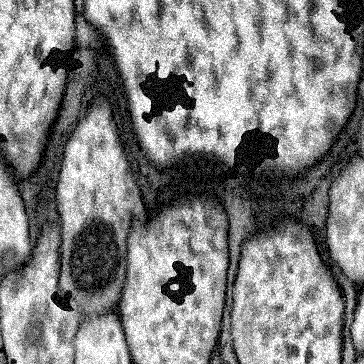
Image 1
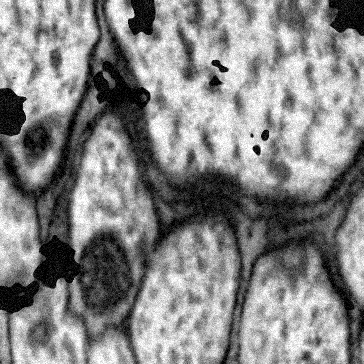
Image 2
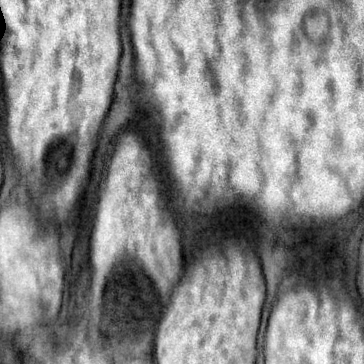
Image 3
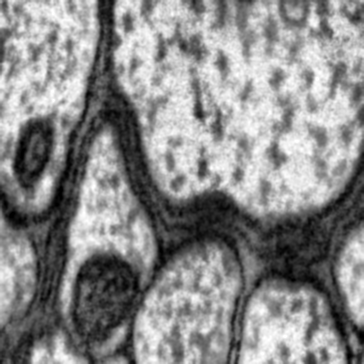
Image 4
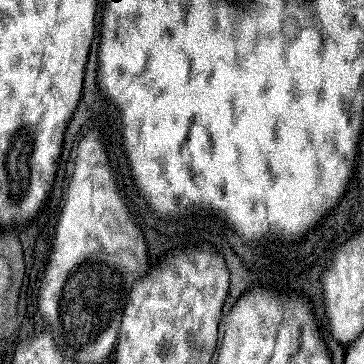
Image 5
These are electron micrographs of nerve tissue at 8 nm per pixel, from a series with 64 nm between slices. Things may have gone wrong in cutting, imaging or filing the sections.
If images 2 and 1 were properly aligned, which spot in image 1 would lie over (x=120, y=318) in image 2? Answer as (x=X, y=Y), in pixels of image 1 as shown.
(x=111, y=313)

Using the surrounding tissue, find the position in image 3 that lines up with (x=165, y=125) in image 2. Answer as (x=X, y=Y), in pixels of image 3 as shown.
(x=188, y=140)

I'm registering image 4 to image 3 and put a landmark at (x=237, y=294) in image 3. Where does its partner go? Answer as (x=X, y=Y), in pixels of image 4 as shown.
(x=213, y=280)

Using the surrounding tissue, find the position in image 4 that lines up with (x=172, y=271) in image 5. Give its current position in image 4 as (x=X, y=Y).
(x=185, y=273)

